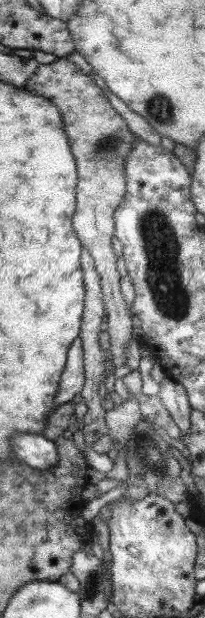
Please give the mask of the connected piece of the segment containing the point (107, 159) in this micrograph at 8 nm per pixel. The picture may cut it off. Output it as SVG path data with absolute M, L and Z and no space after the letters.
M63 57L54 64L39 65L31 78L24 83L25 89L37 93L56 105L61 113L66 136L69 136L70 150L77 169L75 187L75 212L72 225L77 240L92 257L98 274L101 297L106 309L106 332L109 336L109 365L126 364L125 352L132 338L132 313L125 304L125 298L118 292L116 256L110 246L110 236L114 232L112 212L125 199L125 160L134 148L134 138L124 120L114 111L108 97L97 83L84 74L78 66Z

